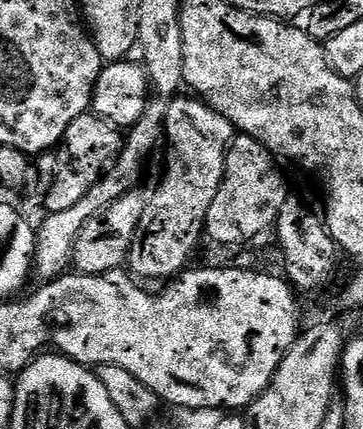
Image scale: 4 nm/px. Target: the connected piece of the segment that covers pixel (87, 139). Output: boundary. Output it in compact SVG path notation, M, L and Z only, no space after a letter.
M93 111L72 119L64 138L66 150L61 150L60 153L58 174L48 187L47 193L50 194L46 197L47 210L50 213L59 213L68 211L68 207L76 207L76 203L80 203L80 199L84 199L84 195L92 191L92 187L102 178L102 174L110 168L121 153L123 144L123 130Z

